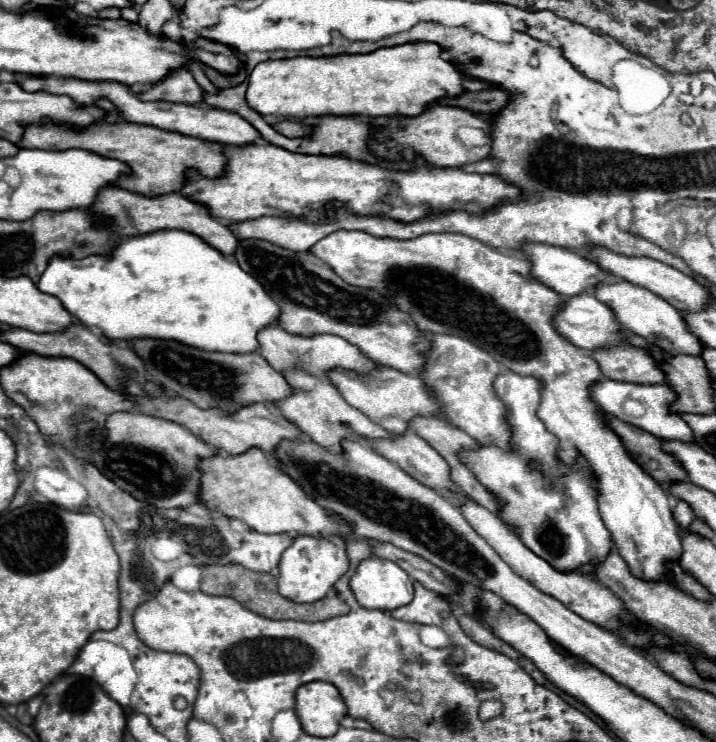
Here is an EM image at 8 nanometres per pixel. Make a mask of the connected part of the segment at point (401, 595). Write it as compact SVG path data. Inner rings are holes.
M376 556L360 562L350 580L350 588L364 608L378 610L406 606L414 596L414 584L410 576L398 564Z

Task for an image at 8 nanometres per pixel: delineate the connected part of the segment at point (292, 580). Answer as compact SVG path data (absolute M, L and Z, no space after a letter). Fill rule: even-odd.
M296 536L292 546L280 558L278 574L278 592L292 602L316 602L322 600L336 580L348 572L348 554L342 544L334 544L326 538L314 536Z

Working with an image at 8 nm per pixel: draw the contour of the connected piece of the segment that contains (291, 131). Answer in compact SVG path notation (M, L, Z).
M280 122L280 124L274 124L274 128L276 128L278 132L282 132L284 136L290 136L290 138L304 136L304 134L310 132L310 126L298 124L298 122Z

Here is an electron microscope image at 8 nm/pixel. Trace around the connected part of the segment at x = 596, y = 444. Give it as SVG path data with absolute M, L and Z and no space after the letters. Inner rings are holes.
M340 230L322 238L310 248L310 252L322 262L330 264L332 270L348 284L372 288L382 296L390 298L400 310L408 312L422 330L468 338L470 342L492 354L508 370L538 378L542 386L538 416L546 424L548 432L558 438L558 458L568 466L576 466L580 456L586 458L594 474L592 486L598 494L598 510L602 522L610 530L612 542L618 548L620 556L626 560L634 576L640 576L644 580L664 580L664 562L678 560L682 554L678 524L674 522L668 494L656 480L652 480L652 476L648 476L640 468L640 464L632 460L632 456L628 456L628 452L624 452L624 444L616 440L616 432L612 432L612 428L604 428L606 414L590 396L592 384L596 384L596 380L604 380L604 374L600 372L600 366L588 350L576 348L572 342L556 332L552 320L556 312L564 306L564 298L530 276L530 260L526 260L524 256L518 258L514 254L500 252L464 234L424 234L414 240L392 240L374 238L366 232ZM510 324L512 340L520 340L520 336L528 338L526 334L530 334L528 340L534 342L510 342Z

